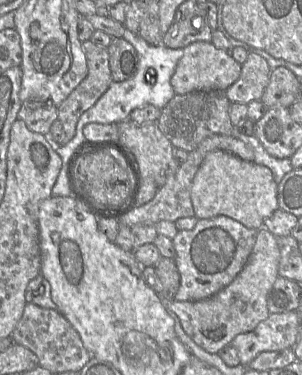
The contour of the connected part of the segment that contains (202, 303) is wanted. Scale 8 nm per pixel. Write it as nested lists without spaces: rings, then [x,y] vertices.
[[[266,228],[257,231],[256,242],[248,261],[225,288],[215,295],[199,301],[172,300],[171,311],[178,317],[185,333],[201,348],[218,354],[241,333],[252,331],[260,322],[267,319],[268,294],[279,277],[280,250],[277,237]]]

